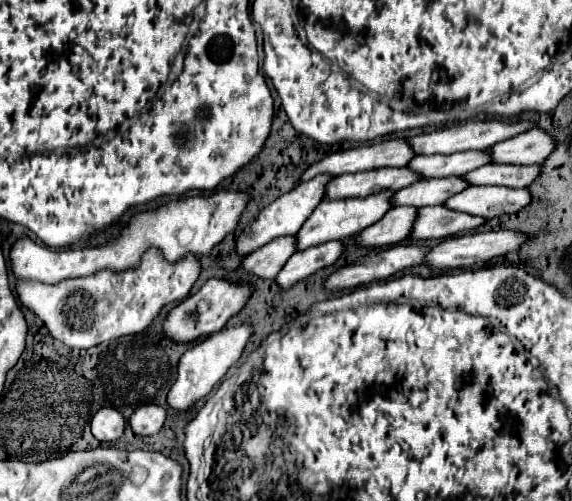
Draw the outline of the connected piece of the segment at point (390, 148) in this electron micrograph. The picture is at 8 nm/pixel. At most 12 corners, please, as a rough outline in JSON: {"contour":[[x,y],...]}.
{"contour":[[407,138],[335,152],[307,168],[317,174],[407,166],[415,154]]}

